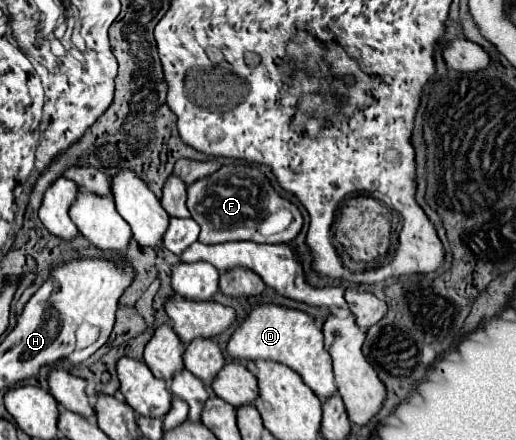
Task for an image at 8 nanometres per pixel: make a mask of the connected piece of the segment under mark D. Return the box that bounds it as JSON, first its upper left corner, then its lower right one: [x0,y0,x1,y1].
[227,305,337,401]

